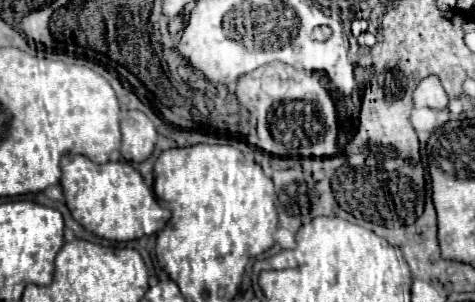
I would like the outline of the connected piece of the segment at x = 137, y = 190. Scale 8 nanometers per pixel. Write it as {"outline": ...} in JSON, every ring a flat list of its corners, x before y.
{"outline":[[64,155,60,161,66,205,72,217,90,233,108,241,134,241,164,229,170,211,160,207,152,189,146,187,142,175,126,161,96,165,84,155]]}

